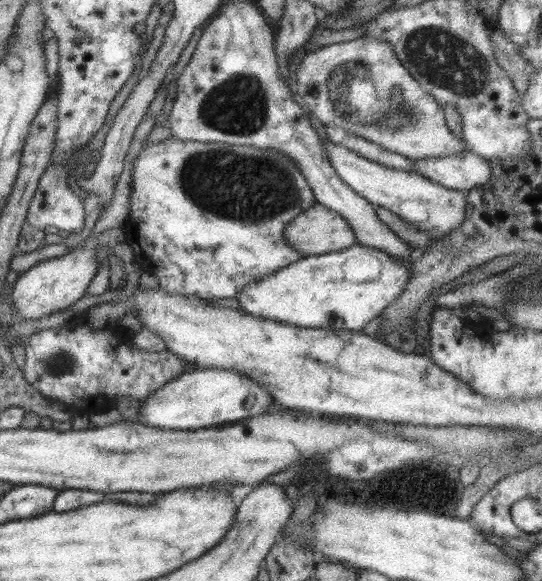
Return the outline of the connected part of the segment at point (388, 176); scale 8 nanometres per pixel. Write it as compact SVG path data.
M331 140L323 141L321 145L327 153L331 167L335 169L335 174L355 194L359 194L372 205L387 208L417 230L441 238L463 222L466 192L445 188L415 172L395 170L373 160L361 158L353 150L343 148L341 144L335 144Z

